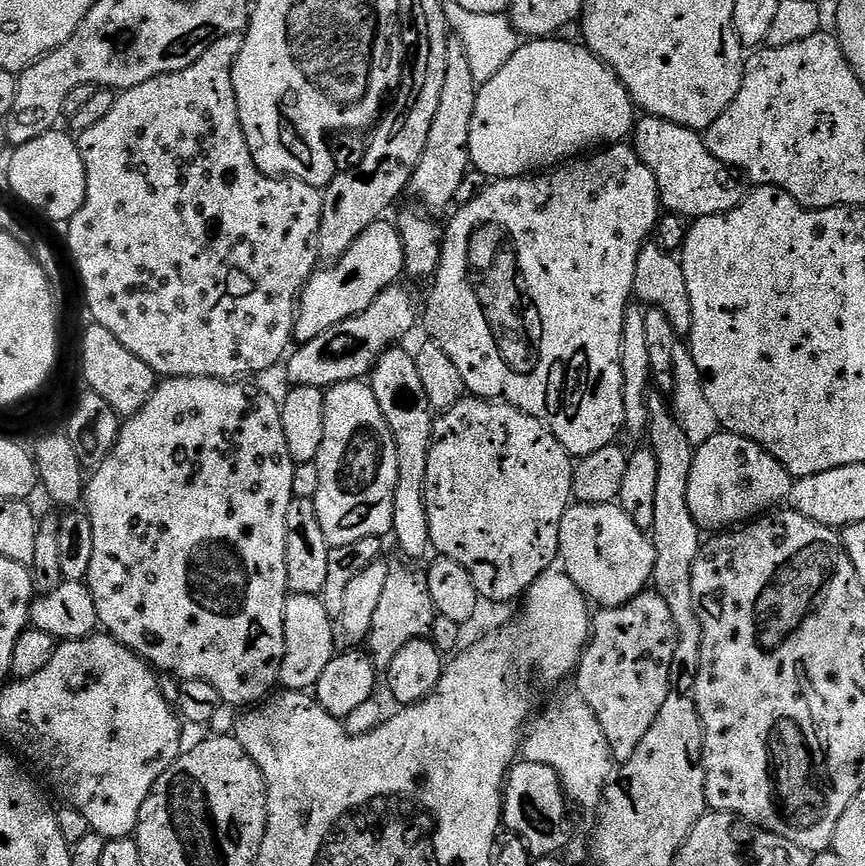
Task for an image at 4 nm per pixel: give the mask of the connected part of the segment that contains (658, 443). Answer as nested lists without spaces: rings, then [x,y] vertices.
[[[652,394],[648,397],[646,440],[658,462],[658,486],[654,486],[654,522],[650,529],[654,546],[651,587],[662,598],[662,602],[670,606],[670,615],[676,623],[676,645],[674,658],[670,662],[670,674],[673,678],[695,678],[700,669],[702,626],[694,602],[692,571],[700,553],[702,529],[694,522],[688,501],[688,487],[694,479],[694,446],[690,438],[686,438],[682,426],[678,426],[671,403],[663,395]]]

